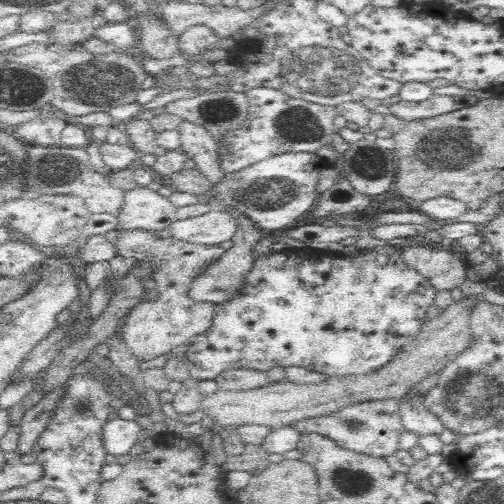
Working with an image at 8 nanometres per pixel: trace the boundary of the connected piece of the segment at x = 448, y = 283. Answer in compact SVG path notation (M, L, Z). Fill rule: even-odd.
M405 243L401 249L402 261L410 268L413 268L420 276L424 277L434 289L434 292L442 292L442 290L454 290L462 286L465 280L465 268L462 256L453 250L436 250L429 248L426 243Z

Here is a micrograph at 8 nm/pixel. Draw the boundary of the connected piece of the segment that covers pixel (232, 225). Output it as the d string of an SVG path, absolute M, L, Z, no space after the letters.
M219 209L200 217L178 220L169 229L178 241L200 245L221 244L237 237L237 221L234 216Z

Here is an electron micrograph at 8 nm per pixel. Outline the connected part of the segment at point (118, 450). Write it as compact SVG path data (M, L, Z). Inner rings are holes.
M113 415L102 428L102 442L108 454L118 456L124 454L140 442L142 429L136 421L124 420L120 416Z

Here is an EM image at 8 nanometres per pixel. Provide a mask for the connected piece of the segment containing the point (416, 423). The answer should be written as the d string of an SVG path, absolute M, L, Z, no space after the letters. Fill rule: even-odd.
M426 389L421 392L408 392L398 401L399 415L403 430L421 434L440 434L445 428L444 423L424 405Z

